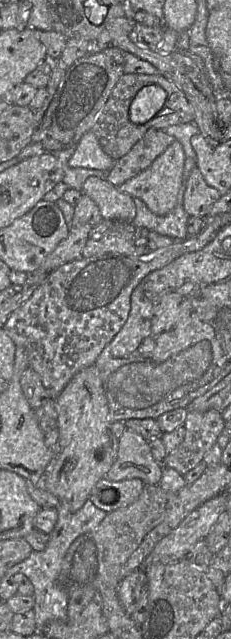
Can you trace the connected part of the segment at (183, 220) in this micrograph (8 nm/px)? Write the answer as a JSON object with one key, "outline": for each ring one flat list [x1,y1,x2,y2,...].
{"outline":[[186,158,176,206,167,215,159,216,154,214,142,200,133,198,136,206,136,217,132,221,132,224,137,227,147,228,176,240,186,239,189,236,187,232,187,223,190,216,184,210,184,193,187,181,194,168,197,168,196,161,194,159]]}

